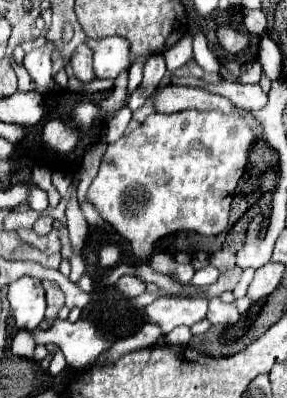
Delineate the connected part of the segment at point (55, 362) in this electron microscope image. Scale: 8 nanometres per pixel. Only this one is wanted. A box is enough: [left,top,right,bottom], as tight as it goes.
[47,346,67,376]

